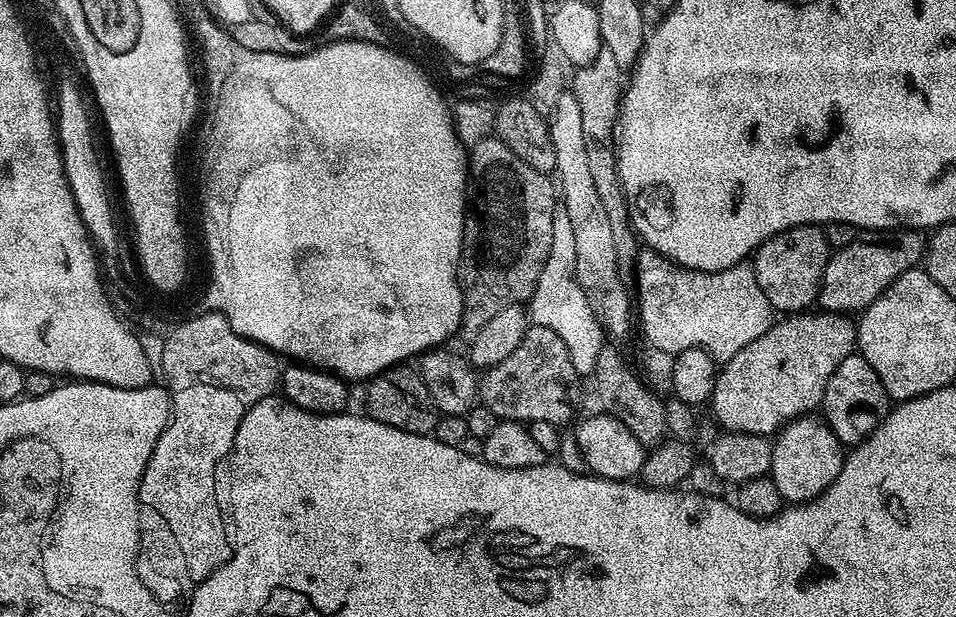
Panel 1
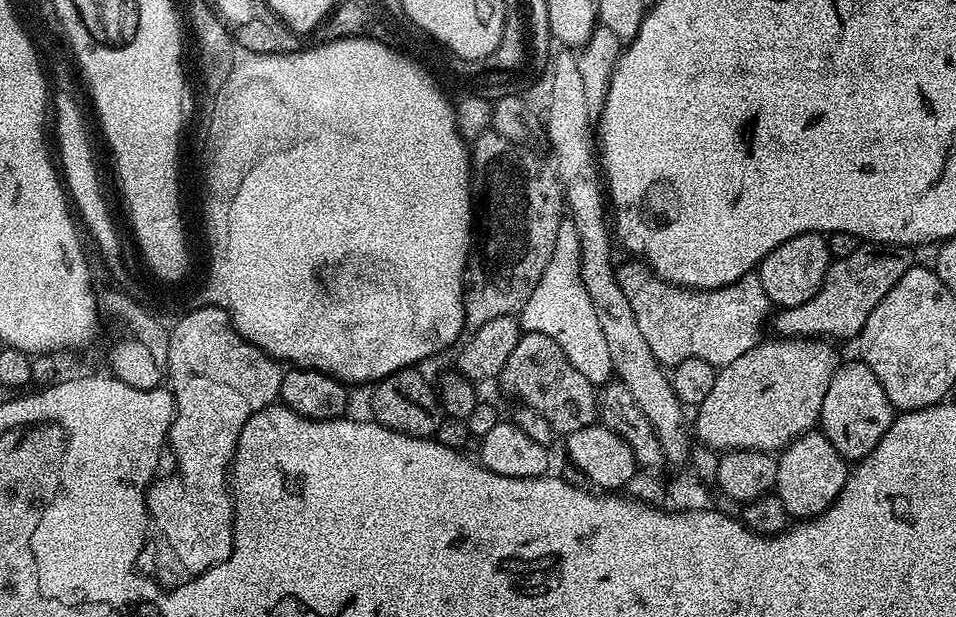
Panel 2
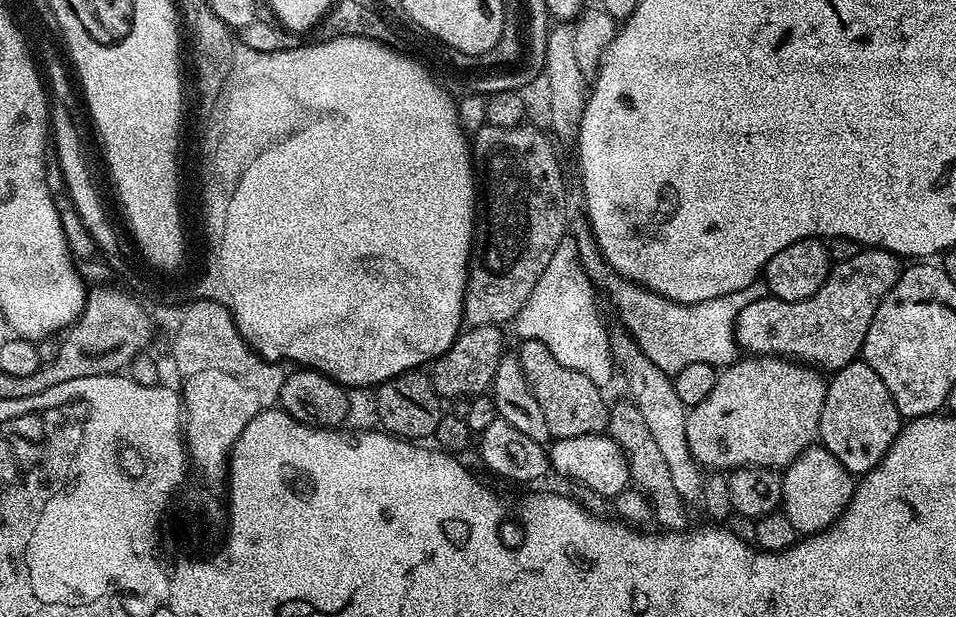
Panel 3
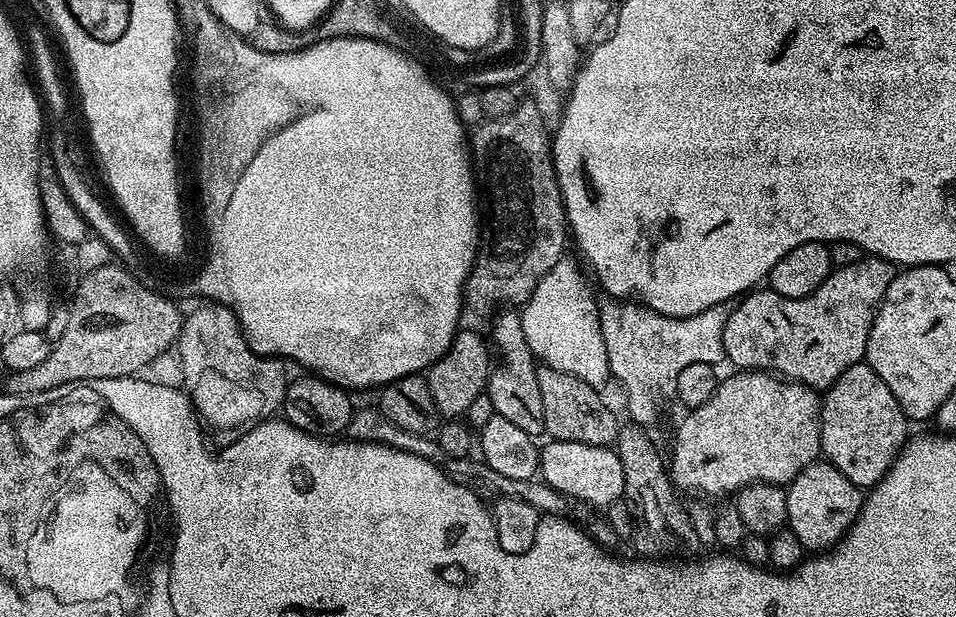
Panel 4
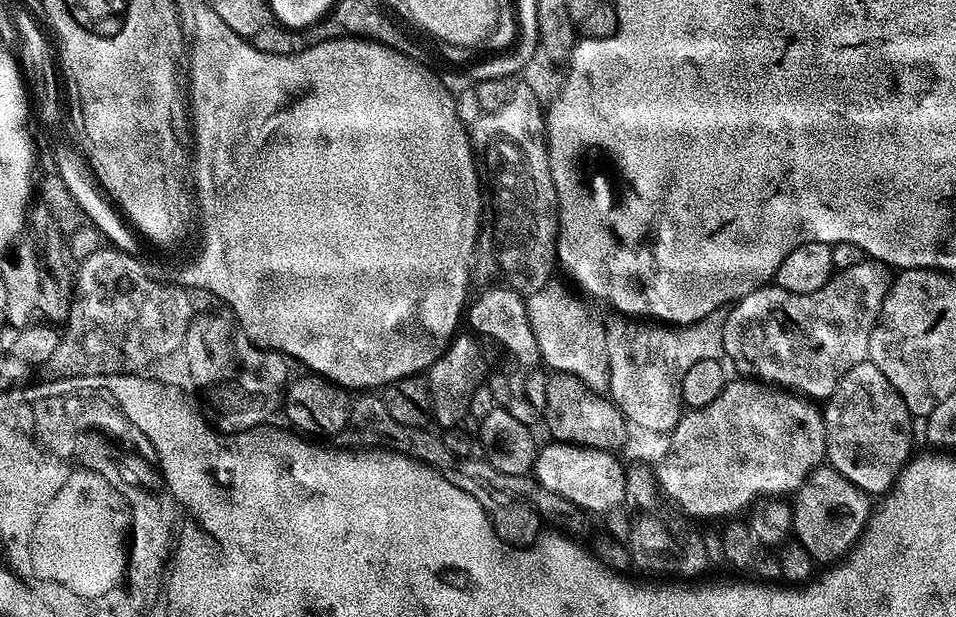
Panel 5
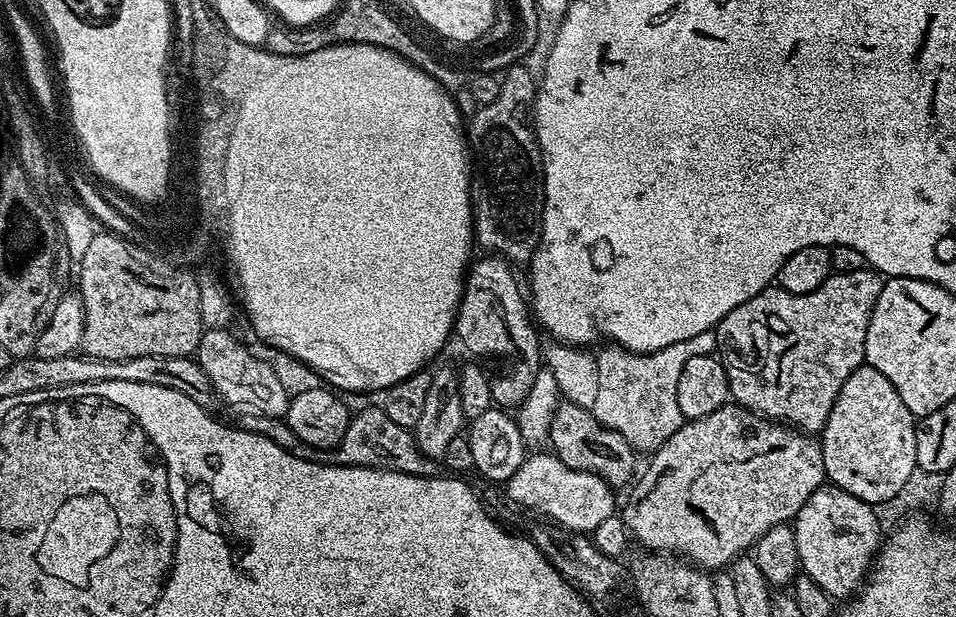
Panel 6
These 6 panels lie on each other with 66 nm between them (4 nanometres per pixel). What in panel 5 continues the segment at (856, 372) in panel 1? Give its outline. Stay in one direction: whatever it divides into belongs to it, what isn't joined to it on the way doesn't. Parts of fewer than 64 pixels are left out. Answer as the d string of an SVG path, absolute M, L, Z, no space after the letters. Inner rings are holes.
M863 360L858 366L842 374L842 382L834 386L834 394L830 394L827 400L823 401L822 415L826 426L827 463L864 492L888 493L900 476L900 471L913 455L912 423L914 423L913 414L906 406L906 402L902 402L898 390L890 386L890 378L886 378L886 374L882 374L882 370L878 370L878 366L874 366L871 360Z

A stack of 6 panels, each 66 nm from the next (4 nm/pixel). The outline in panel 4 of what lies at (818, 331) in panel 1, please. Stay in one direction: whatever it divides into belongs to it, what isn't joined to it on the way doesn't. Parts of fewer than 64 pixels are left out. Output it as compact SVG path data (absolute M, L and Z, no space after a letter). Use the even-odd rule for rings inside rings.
M736 370L733 371L733 373L733 376L728 376L725 380L723 377L723 379L717 383L710 402L693 408L687 413L688 417L681 422L680 429L676 432L676 441L672 444L672 460L670 456L670 475L677 489L683 490L685 493L687 493L686 491L701 492L702 495L700 496L704 498L710 498L706 496L724 496L720 498L728 498L739 492L740 489L745 488L747 484L763 482L766 484L787 486L792 483L793 478L795 478L807 464L817 463L818 457L821 455L820 405L822 400L818 395L817 389L808 388L805 384L797 384L763 370Z

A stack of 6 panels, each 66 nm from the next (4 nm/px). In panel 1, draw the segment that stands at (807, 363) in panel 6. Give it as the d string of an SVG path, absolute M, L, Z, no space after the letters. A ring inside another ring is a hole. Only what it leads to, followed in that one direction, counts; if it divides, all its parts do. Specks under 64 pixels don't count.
M914 228L895 230L868 230L857 235L850 246L835 249L829 255L828 265L820 283L818 304L823 311L841 314L859 314L902 274L917 267L926 256L926 236Z

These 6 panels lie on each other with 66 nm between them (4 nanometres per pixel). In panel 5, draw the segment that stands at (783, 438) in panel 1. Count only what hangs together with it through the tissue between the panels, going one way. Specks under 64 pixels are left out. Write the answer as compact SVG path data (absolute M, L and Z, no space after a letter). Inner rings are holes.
M816 468L806 483L796 490L791 501L795 539L811 554L813 561L820 563L821 560L826 564L824 566L843 561L856 548L868 527L868 517L874 511L873 505L868 505L868 500L869 493L838 474L836 468Z

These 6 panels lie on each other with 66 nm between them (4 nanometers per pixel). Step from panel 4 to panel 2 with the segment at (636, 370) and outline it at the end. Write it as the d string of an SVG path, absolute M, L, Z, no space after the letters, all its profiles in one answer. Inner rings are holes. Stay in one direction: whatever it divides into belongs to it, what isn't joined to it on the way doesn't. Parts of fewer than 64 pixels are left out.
M643 262L632 263L636 264L619 265L619 267L615 269L615 280L624 292L625 298L629 300L630 309L633 310L633 316L638 324L638 329L642 330L643 337L646 338L646 345L650 346L654 358L660 365L674 366L686 358L702 358L703 360L710 360L713 362L727 362L734 358L742 358L742 354L746 354L746 350L750 350L753 346L760 343L762 339L762 333L760 333L760 331L764 328L764 319L768 316L770 305L766 298L766 290L762 290L762 282L760 281L759 275L749 274L743 276L742 278L738 278L738 282L727 284L721 288L680 288L677 284L672 284L668 280L663 280L660 276L657 276L647 264Z

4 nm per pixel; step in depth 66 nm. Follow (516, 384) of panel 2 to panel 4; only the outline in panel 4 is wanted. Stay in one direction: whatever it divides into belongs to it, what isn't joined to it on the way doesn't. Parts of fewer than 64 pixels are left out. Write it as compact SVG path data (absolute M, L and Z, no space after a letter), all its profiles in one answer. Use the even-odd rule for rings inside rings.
M547 366L536 369L538 387L542 396L544 411L544 432L554 440L582 442L590 446L615 445L618 435L616 416L604 405L601 393L590 387L582 378L563 373Z

